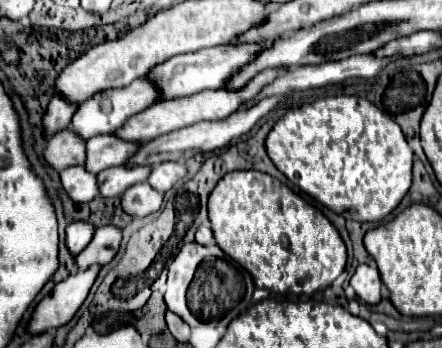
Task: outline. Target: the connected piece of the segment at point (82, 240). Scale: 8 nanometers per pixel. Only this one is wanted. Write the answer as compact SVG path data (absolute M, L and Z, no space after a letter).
M72 221L66 227L66 245L68 245L68 249L74 255L78 255L92 241L94 231L96 231L96 227L90 221Z

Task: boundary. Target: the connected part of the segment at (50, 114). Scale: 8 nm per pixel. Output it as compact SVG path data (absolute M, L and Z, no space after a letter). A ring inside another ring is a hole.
M54 95L54 99L48 105L48 111L44 115L46 133L52 135L56 131L70 127L72 111L76 111L76 107L72 107L72 103L64 103L64 99L60 99L60 95Z

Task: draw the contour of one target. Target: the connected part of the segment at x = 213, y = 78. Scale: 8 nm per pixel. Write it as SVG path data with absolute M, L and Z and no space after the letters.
M274 39L264 41L264 43L228 43L228 45L216 45L216 47L210 47L210 49L200 49L200 51L194 51L194 53L176 55L174 59L154 67L148 73L148 77L152 81L156 81L156 85L164 93L162 99L172 99L172 97L180 97L180 95L192 95L192 93L198 93L198 91L204 91L204 89L220 89L224 85L224 79L228 79L228 75L232 75L232 71L236 71L236 67L244 67L244 63L252 63L252 55L256 55L256 51L260 51L260 47L268 47L268 43L272 43L272 41Z

